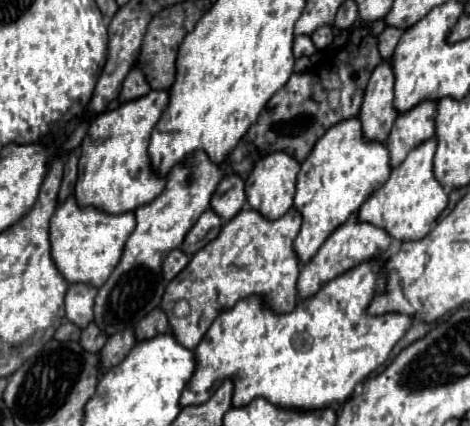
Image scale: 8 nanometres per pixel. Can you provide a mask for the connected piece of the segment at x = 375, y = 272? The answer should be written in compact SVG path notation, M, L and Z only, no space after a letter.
M367 261L355 269L329 281L317 295L301 299L291 313L273 313L261 297L247 297L235 303L235 307L223 311L201 343L195 347L197 373L189 379L185 393L181 393L181 407L205 403L219 387L219 381L233 381L233 407L249 405L257 397L265 397L269 403L281 409L325 409L333 403L345 403L355 385L363 381L371 371L383 365L393 349L393 345L405 335L411 325L411 317L401 313L385 313L381 317L367 315L367 307L375 293L385 289L385 277L381 273L379 261Z

